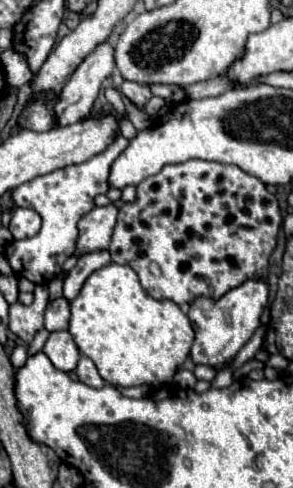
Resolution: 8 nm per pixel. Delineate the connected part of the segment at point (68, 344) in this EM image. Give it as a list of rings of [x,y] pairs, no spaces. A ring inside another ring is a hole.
[[[67,330],[63,332],[53,332],[49,340],[43,346],[43,354],[53,362],[55,368],[73,374],[79,362],[79,348],[75,346],[71,334]]]

